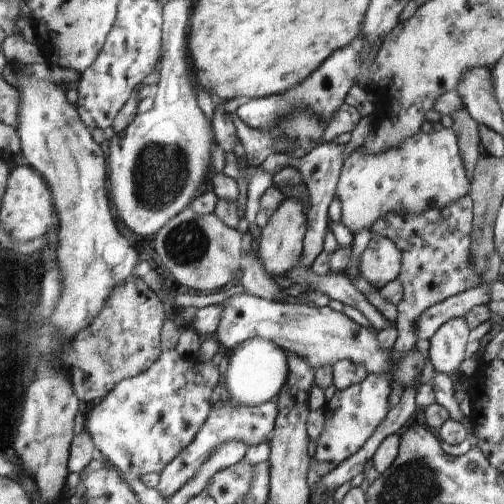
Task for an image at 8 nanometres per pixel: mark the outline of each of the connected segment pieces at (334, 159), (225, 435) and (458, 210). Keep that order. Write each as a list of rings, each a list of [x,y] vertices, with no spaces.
[[[323,141],[319,146],[310,150],[309,154],[301,158],[294,158],[286,153],[271,154],[258,167],[261,167],[265,172],[270,174],[276,174],[282,170],[284,166],[296,168],[298,172],[300,172],[304,184],[306,184],[310,201],[310,210],[308,210],[307,213],[309,216],[309,230],[305,235],[305,248],[302,258],[300,259],[300,264],[306,266],[306,268],[311,268],[317,256],[323,251],[323,241],[327,232],[330,230],[328,209],[334,197],[337,195],[336,186],[338,186],[338,178],[340,178],[340,172],[344,163],[344,145],[336,144],[336,142],[333,141]]]
[[[231,399],[220,401],[212,408],[210,418],[198,434],[197,441],[193,443],[179,457],[170,464],[162,473],[162,482],[157,490],[160,490],[166,500],[173,498],[184,486],[187,486],[202,472],[202,466],[206,464],[222,448],[226,442],[240,440],[246,446],[257,446],[264,442],[268,443],[273,436],[273,430],[277,422],[277,404],[273,401],[260,404],[260,406],[245,406],[233,403]]]
[[[469,194],[453,205],[430,208],[420,214],[386,214],[386,217],[378,218],[371,227],[373,234],[378,233],[392,239],[403,251],[402,272],[397,280],[402,282],[404,294],[397,305],[397,320],[394,325],[398,330],[398,338],[391,349],[396,358],[402,360],[415,348],[419,339],[414,324],[424,310],[482,283],[470,264],[472,228],[473,202]]]

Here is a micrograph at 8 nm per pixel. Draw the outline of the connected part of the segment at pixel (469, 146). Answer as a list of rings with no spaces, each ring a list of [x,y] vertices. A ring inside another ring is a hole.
[[[460,108],[452,112],[452,128],[460,140],[461,158],[468,169],[470,178],[474,178],[476,164],[480,160],[481,141],[479,138],[479,125],[470,117],[466,108]]]

